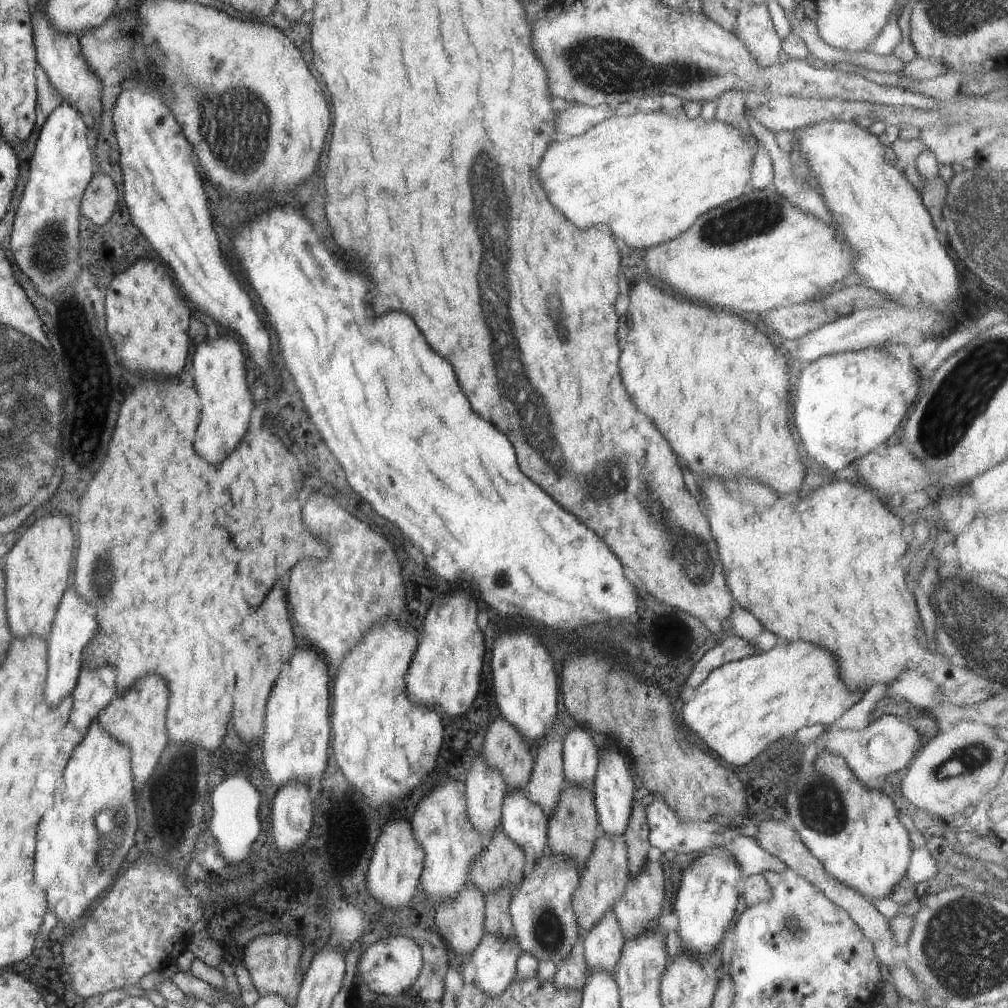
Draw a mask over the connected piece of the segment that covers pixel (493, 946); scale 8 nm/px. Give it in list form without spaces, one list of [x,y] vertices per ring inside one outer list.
[[[485,932],[480,944],[471,952],[470,956],[476,976],[474,984],[488,996],[500,994],[515,976],[516,962],[522,954],[516,938],[500,938]]]

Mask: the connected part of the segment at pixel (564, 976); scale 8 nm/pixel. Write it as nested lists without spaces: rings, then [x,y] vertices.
[[[579,930],[578,942],[570,950],[570,956],[560,962],[557,972],[553,978],[554,986],[557,988],[574,988],[582,990],[584,988],[584,978],[586,978],[586,966],[588,965],[584,956],[584,939],[587,935],[584,930]]]

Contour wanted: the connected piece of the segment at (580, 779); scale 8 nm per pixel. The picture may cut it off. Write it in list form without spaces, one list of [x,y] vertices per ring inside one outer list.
[[[585,727],[566,730],[563,742],[563,770],[566,782],[592,788],[598,768],[599,751]]]

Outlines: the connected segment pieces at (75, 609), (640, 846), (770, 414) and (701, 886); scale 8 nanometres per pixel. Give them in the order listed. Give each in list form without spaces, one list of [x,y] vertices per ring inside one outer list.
[[[70,586],[70,590],[61,598],[60,608],[57,610],[56,620],[53,621],[53,630],[49,634],[49,658],[48,658],[48,682],[46,682],[44,694],[50,698],[50,706],[58,706],[77,688],[80,664],[84,661],[82,650],[86,650],[90,638],[97,633],[98,612],[90,604],[84,602],[82,596],[76,594],[76,586]]]
[[[634,800],[630,822],[628,822],[626,832],[623,834],[630,876],[638,876],[638,870],[642,870],[646,860],[649,860],[648,850],[650,850],[651,844],[649,843],[646,809],[639,800]]]
[[[640,282],[632,288],[630,308],[640,308],[644,314],[642,314],[642,320],[634,320],[636,326],[632,326],[632,332],[628,332],[626,341],[622,344],[622,356],[620,356],[620,362],[618,362],[618,368],[620,368],[620,374],[622,374],[622,384],[624,384],[626,392],[630,394],[630,400],[636,402],[638,412],[646,414],[654,422],[654,426],[662,432],[662,436],[668,440],[670,448],[674,450],[674,454],[682,462],[682,466],[686,466],[694,474],[700,474],[700,476],[708,478],[708,476],[720,476],[720,474],[726,476],[726,472],[728,472],[730,476],[758,478],[762,484],[766,484],[768,488],[772,488],[776,494],[782,494],[782,496],[800,490],[802,480],[804,480],[804,466],[798,458],[796,440],[790,436],[788,422],[786,422],[788,420],[786,418],[788,416],[788,402],[791,402],[792,393],[792,385],[790,385],[791,360],[789,360],[786,352],[778,354],[776,346],[772,346],[762,332],[758,332],[754,326],[746,324],[738,316],[722,312],[722,310],[712,310],[712,308],[704,308],[704,306],[698,306],[698,304],[690,304],[682,298],[684,296],[672,292],[664,294],[662,290],[658,290],[650,282]]]
[[[712,848],[706,854],[697,854],[694,862],[684,870],[680,887],[676,890],[673,912],[678,917],[677,930],[682,950],[688,954],[712,953],[717,948],[728,926],[732,924],[738,897],[742,891],[743,875],[738,862],[730,854],[725,853],[724,857],[721,857],[716,853]]]

